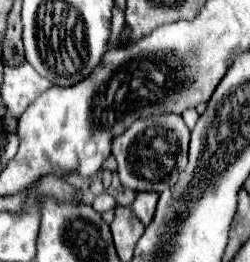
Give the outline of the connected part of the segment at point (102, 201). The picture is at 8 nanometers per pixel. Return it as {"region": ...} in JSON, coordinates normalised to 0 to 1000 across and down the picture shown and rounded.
{"region":[[[408,733],[408,740],[392,740],[384,756],[376,756],[376,771],[368,771],[368,794],[384,802],[384,809],[424,809],[424,802],[448,802],[456,794],[456,779],[464,779],[464,763],[432,740],[432,733]]]}

